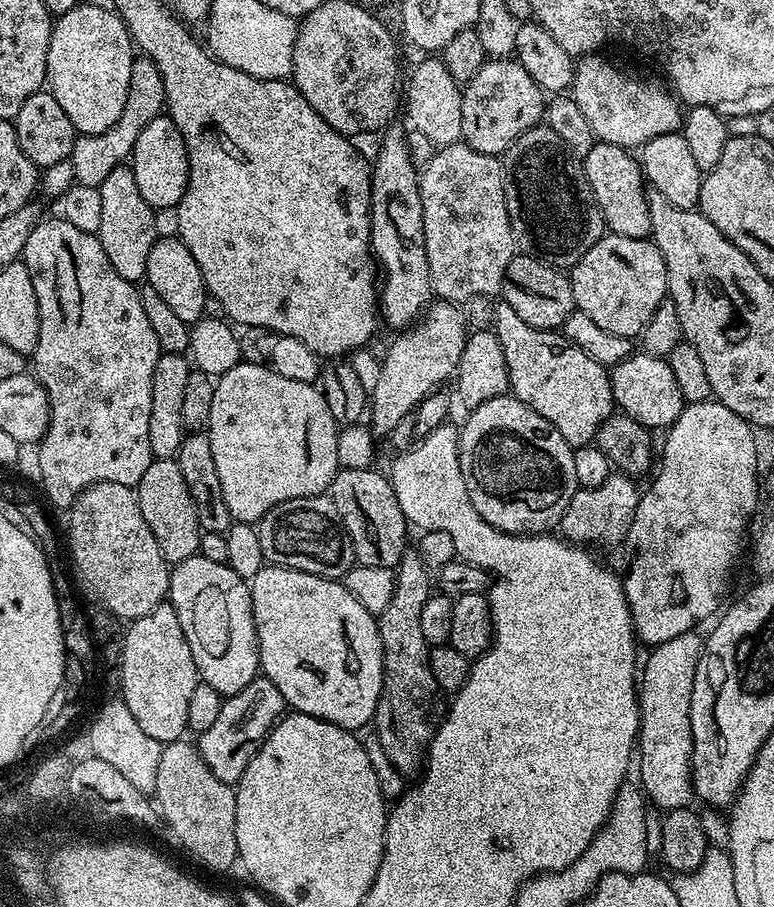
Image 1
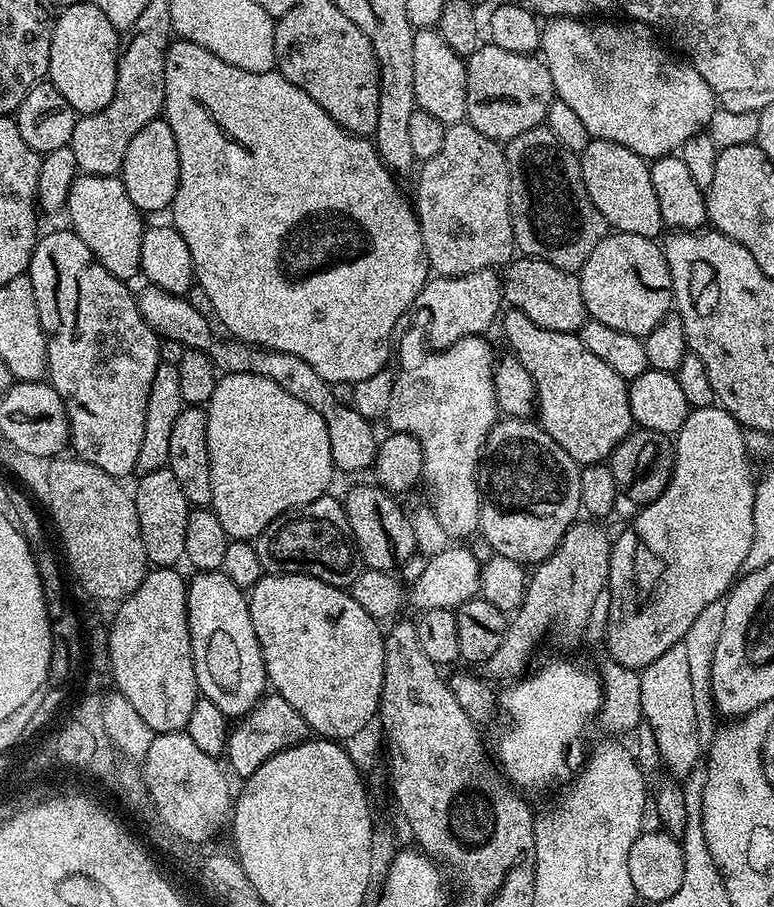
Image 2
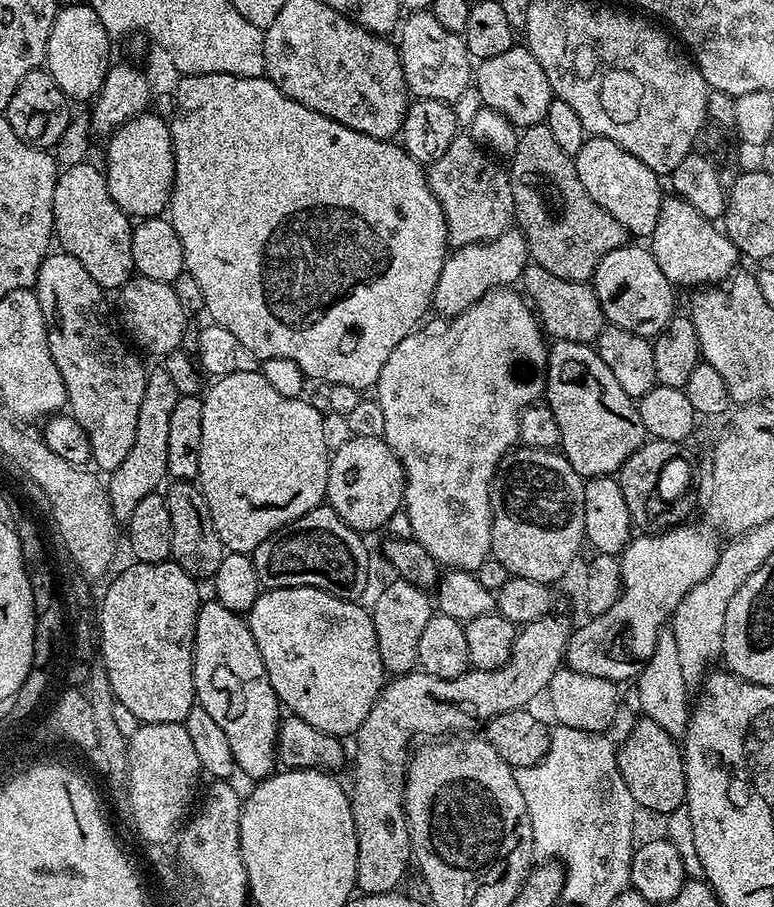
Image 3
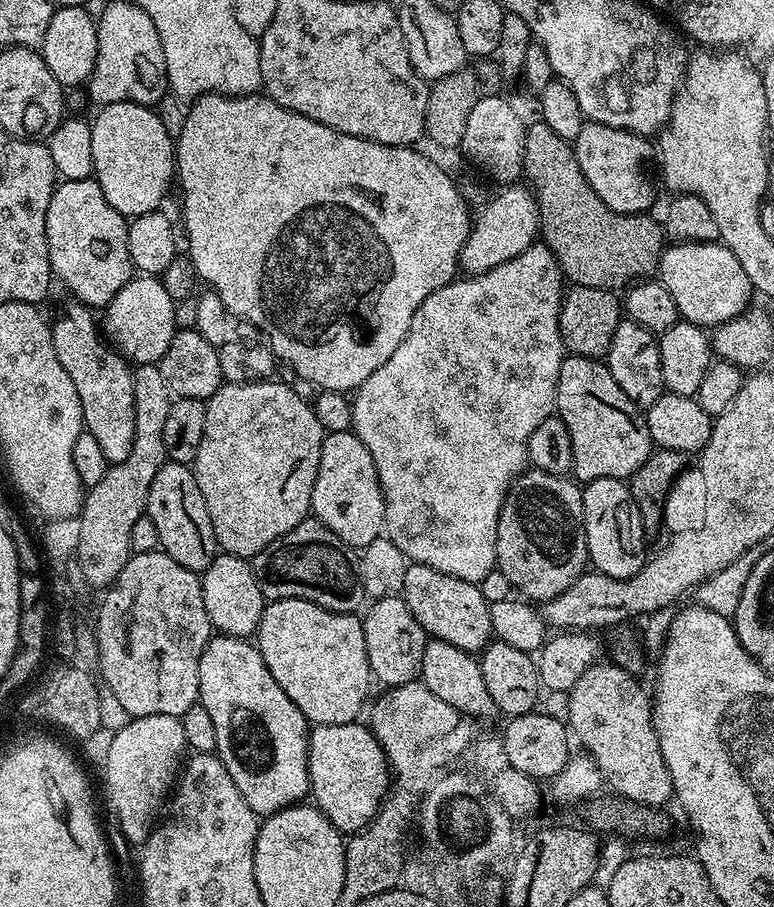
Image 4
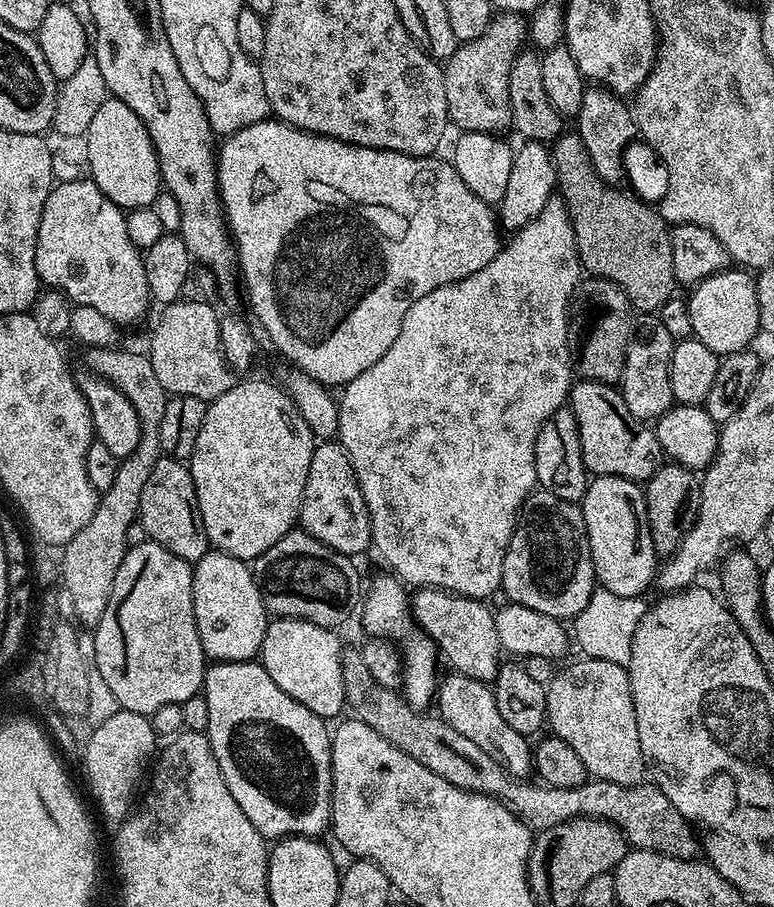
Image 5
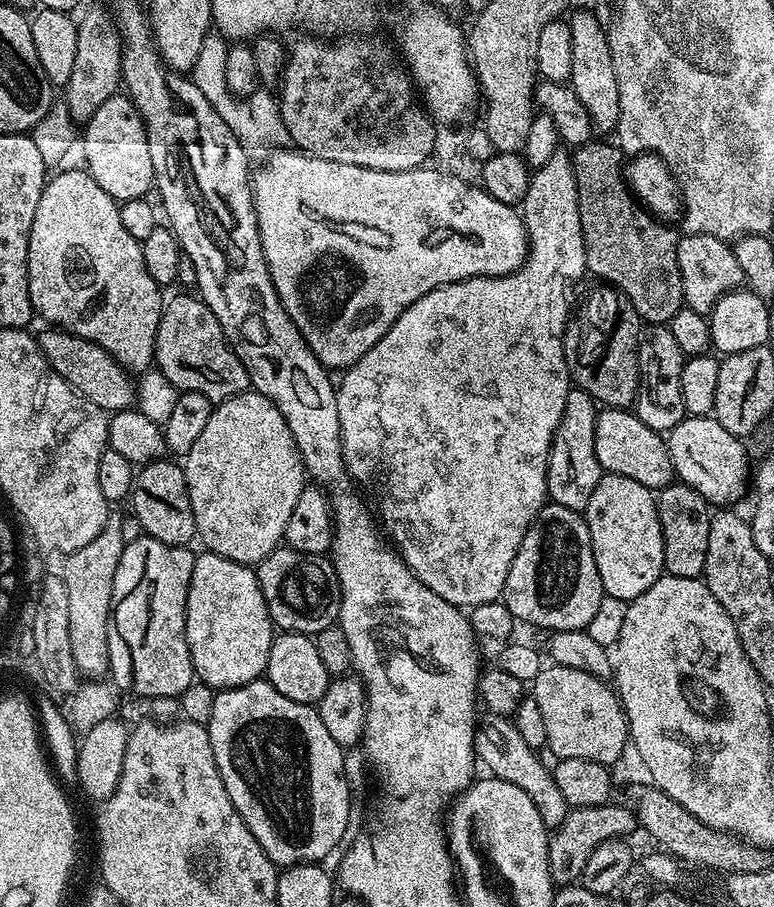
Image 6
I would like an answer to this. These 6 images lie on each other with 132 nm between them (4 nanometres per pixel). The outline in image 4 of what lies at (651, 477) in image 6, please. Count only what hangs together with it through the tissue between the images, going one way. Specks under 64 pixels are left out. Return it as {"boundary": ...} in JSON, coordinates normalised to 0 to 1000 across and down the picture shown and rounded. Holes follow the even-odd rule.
{"boundary":[[[730,391],[721,412],[717,458],[736,474],[738,524],[745,530],[773,527],[810,530],[845,497],[833,455],[809,439],[779,396]]]}

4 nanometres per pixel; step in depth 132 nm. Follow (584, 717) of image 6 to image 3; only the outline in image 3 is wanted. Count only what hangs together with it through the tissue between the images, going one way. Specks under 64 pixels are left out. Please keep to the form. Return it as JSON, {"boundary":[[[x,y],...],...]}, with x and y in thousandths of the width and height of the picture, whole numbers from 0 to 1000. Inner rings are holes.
{"boundary":[[[836,792],[817,803],[817,808],[806,816],[805,822],[797,828],[797,842],[804,858],[813,864],[819,884],[837,895],[862,897],[885,890],[886,858],[884,857],[884,835],[881,825],[866,808]]]}

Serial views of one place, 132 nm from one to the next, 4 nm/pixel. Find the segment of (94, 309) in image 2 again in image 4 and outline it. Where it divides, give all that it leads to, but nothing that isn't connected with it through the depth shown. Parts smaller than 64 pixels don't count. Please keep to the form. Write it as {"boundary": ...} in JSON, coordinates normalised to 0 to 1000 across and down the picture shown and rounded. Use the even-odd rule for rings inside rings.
{"boundary":[[[102,333],[92,334],[65,357],[70,390],[75,390],[80,408],[90,412],[90,421],[96,421],[96,430],[101,430],[111,475],[121,479],[121,484],[136,498],[141,513],[163,509],[173,493],[172,402],[134,373],[120,341]]]}

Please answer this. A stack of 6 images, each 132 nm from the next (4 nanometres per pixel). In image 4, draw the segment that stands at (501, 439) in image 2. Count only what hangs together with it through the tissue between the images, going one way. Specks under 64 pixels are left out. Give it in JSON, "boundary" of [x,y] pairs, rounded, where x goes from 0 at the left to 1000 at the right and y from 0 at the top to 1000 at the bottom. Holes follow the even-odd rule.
{"boundary":[[[682,518],[668,525],[661,533],[643,571],[641,621],[673,658],[687,664],[713,662],[721,655],[726,655],[726,650],[738,646],[748,635],[755,634],[761,615],[755,588],[753,548],[751,535],[734,525]]]}

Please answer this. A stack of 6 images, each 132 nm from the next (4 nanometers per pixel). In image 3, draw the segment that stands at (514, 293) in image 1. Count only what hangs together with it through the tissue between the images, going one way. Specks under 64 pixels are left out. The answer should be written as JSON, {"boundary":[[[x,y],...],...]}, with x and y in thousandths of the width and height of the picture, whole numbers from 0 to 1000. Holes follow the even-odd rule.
{"boundary":[[[683,290],[674,305],[674,322],[685,332],[699,363],[713,375],[730,375],[748,379],[765,379],[774,373],[783,361],[780,343],[770,327],[764,312],[752,309],[721,307],[721,302],[711,302],[711,298],[700,298],[700,293]]]}

